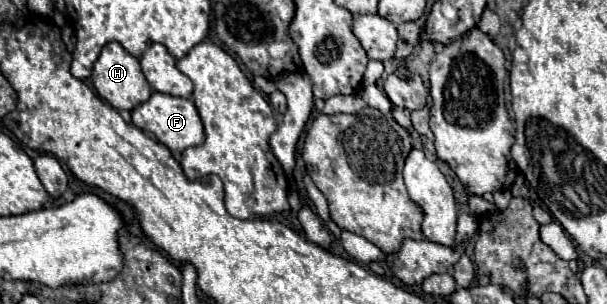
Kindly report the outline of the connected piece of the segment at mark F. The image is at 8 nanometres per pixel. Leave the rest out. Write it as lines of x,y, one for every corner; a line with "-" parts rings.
153,92
151,98
139,106
135,106
131,110
133,116
133,124
137,128
149,130
161,144
165,144
171,152
179,150
183,152
185,148
191,146
199,146
205,140
205,132
203,132
203,124
201,118
197,114
197,108
193,104
193,100
189,98
177,98
177,96
169,96
169,94
161,94
161,92

